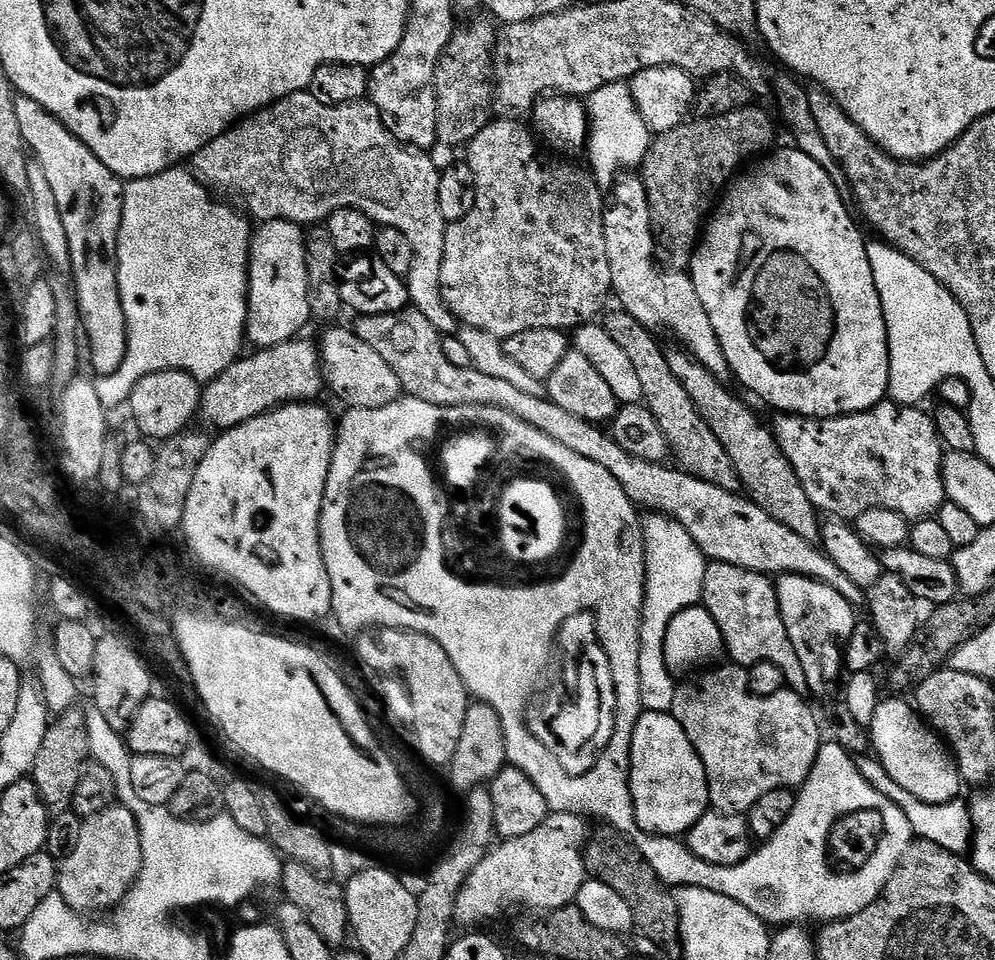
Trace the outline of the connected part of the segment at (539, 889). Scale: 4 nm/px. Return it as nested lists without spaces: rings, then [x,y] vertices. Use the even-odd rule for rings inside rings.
[[[552,812],[542,822],[542,826],[538,826],[538,830],[530,830],[530,834],[522,834],[522,838],[501,839],[474,867],[468,880],[458,890],[455,923],[465,924],[468,927],[465,929],[472,930],[475,924],[488,924],[506,915],[511,908],[533,908],[536,914],[547,914],[569,907],[577,899],[584,882],[589,879],[584,865],[584,850],[590,839],[588,824],[589,821],[583,816]]]

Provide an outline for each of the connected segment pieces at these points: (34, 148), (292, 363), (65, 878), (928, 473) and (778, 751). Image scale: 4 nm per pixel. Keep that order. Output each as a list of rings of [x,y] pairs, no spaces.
[[[17,95],[16,109],[18,110],[18,126],[22,130],[22,138],[28,143],[31,155],[34,157],[35,163],[40,164],[46,170],[46,178],[50,181],[50,187],[54,189],[54,198],[58,201],[58,210],[62,210],[62,223],[66,226],[66,238],[70,238],[70,260],[72,262],[72,270],[70,273],[71,281],[74,283],[74,291],[76,293],[76,304],[80,307],[80,322],[82,325],[83,335],[86,337],[86,352],[92,355],[92,368],[96,371],[97,377],[109,376],[118,370],[118,366],[122,366],[122,362],[126,358],[126,342],[128,341],[128,331],[126,330],[126,314],[122,310],[122,294],[118,290],[118,234],[122,226],[122,210],[124,209],[124,184],[120,177],[114,173],[99,158],[93,154],[87,146],[74,134],[70,134],[70,130],[66,126],[62,126],[56,119],[52,117],[43,108],[38,106],[38,102],[34,102],[34,98],[26,98]]]
[[[297,338],[294,340],[287,340],[282,342],[278,346],[270,346],[269,348],[262,348],[256,351],[253,351],[251,354],[253,356],[248,356],[249,354],[241,355],[240,359],[236,360],[231,366],[226,370],[222,370],[222,374],[218,374],[218,378],[207,381],[203,385],[201,394],[200,394],[200,411],[198,413],[199,419],[202,421],[205,420],[209,424],[207,427],[209,429],[216,428],[215,430],[227,430],[233,428],[234,426],[242,426],[242,422],[250,422],[250,418],[258,418],[263,412],[270,412],[274,408],[280,407],[281,404],[298,404],[301,402],[312,402],[317,399],[316,396],[320,391],[325,391],[326,385],[324,383],[324,369],[320,362],[320,349],[315,343],[312,344],[305,338]]]
[[[113,806],[102,810],[96,816],[89,816],[83,821],[78,846],[74,854],[58,864],[58,894],[61,898],[81,914],[108,914],[117,904],[121,904],[126,894],[136,883],[140,870],[144,866],[142,858],[142,838],[140,827],[134,814],[123,806]]]
[[[881,402],[875,404],[870,410],[865,412],[855,412],[849,416],[827,416],[824,420],[809,418],[807,416],[793,416],[791,414],[780,414],[775,418],[774,431],[776,440],[780,443],[782,454],[786,454],[786,458],[790,462],[790,466],[794,466],[794,474],[798,474],[798,478],[802,482],[802,490],[806,490],[806,498],[810,498],[810,502],[821,513],[827,514],[832,518],[839,518],[845,522],[854,522],[858,518],[858,514],[866,514],[866,510],[871,508],[885,508],[886,510],[894,510],[901,512],[909,522],[923,520],[925,518],[935,517],[941,506],[946,502],[944,495],[944,479],[942,478],[942,466],[944,465],[945,445],[940,439],[938,430],[936,429],[936,421],[931,415],[928,416],[923,412],[920,406],[904,406],[895,402]]]
[[[720,667],[685,679],[676,689],[671,714],[682,730],[686,730],[686,738],[690,738],[694,750],[698,750],[698,758],[702,758],[702,766],[706,766],[709,805],[718,812],[747,814],[762,794],[796,790],[808,781],[822,743],[822,724],[808,709],[809,701],[805,697],[789,690],[769,696],[755,696],[748,689],[747,667]]]

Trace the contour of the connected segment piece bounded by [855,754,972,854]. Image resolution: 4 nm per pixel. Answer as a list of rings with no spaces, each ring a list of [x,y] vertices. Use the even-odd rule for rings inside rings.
[[[875,755],[857,756],[855,761],[858,766],[858,774],[862,774],[862,778],[866,778],[866,782],[870,782],[870,786],[874,786],[874,790],[878,790],[878,794],[882,794],[886,798],[890,798],[890,802],[900,805],[900,809],[910,822],[913,837],[929,840],[934,842],[934,846],[942,846],[942,850],[950,850],[957,854],[969,851],[972,842],[972,816],[968,813],[968,804],[963,799],[957,798],[945,804],[927,804],[914,798],[914,794],[910,794],[910,790],[898,786],[898,782],[894,782],[894,778],[890,778],[890,774],[886,774],[886,766],[882,766],[882,762],[876,759]]]

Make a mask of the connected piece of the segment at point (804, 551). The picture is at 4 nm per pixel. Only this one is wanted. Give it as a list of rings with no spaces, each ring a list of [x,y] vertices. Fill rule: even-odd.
[[[409,306],[394,314],[360,316],[357,321],[354,324],[356,336],[362,338],[366,346],[378,350],[382,358],[386,358],[390,370],[398,374],[400,387],[407,395],[439,408],[453,410],[505,408],[520,417],[522,422],[550,434],[550,438],[562,442],[562,446],[574,450],[574,454],[590,458],[590,462],[598,462],[602,470],[610,470],[612,477],[619,482],[622,490],[626,490],[637,509],[666,515],[686,526],[690,538],[698,542],[709,561],[730,563],[731,566],[763,573],[769,578],[805,576],[838,590],[838,594],[842,594],[842,598],[846,598],[853,606],[865,603],[865,589],[854,586],[854,582],[846,578],[838,566],[834,566],[821,547],[794,534],[794,530],[782,526],[782,522],[774,522],[774,518],[770,518],[770,514],[749,500],[747,495],[722,490],[722,486],[699,480],[676,466],[668,468],[664,464],[634,458],[634,454],[622,450],[622,446],[618,446],[618,442],[614,442],[601,425],[591,424],[586,422],[586,418],[577,418],[567,410],[562,410],[562,406],[547,396],[534,398],[513,387],[505,379],[482,374],[474,367],[454,366],[454,362],[446,358],[446,350],[442,350],[441,333],[414,307]]]

